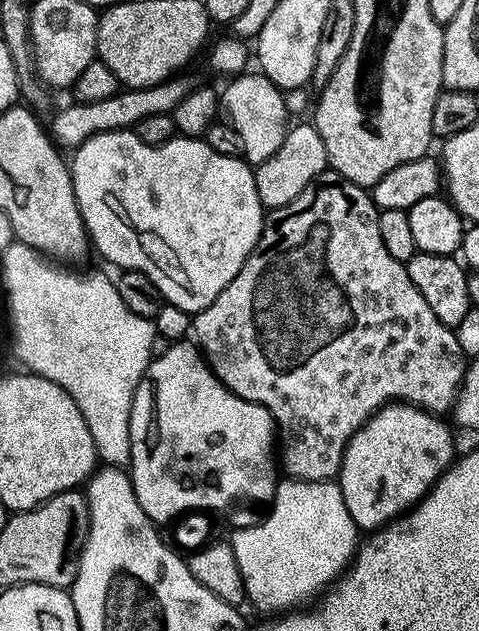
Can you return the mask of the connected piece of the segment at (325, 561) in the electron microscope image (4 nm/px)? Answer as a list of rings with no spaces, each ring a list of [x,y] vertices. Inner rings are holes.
[[[291,477],[285,478],[277,482],[276,497],[264,518],[252,527],[242,527],[231,533],[234,561],[238,561],[238,573],[242,575],[247,602],[252,602],[260,611],[272,611],[268,613],[284,613],[315,600],[347,571],[358,546],[356,522],[346,509],[342,489],[336,481],[311,483]]]

